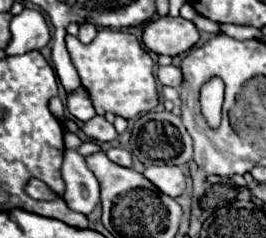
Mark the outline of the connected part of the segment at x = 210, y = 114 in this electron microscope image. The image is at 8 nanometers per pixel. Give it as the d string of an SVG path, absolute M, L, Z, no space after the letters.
M211 77L203 87L201 87L201 113L207 119L211 129L217 129L221 123L221 107L223 107L223 99L225 99L225 87L223 87L223 79L219 77Z

